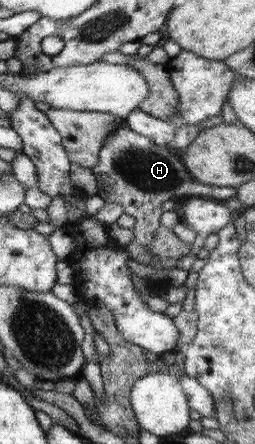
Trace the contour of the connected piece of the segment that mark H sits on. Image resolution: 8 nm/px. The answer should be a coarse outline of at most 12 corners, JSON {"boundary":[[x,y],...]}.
{"boundary":[[127,126],[109,134],[98,193],[136,219],[149,245],[162,203],[226,202],[237,190],[200,183],[179,153]]}

